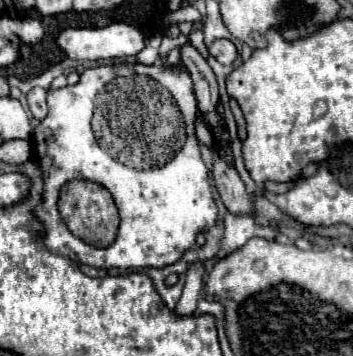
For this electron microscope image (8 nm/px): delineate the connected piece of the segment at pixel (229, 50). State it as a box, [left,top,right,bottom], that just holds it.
[209,39,237,65]

